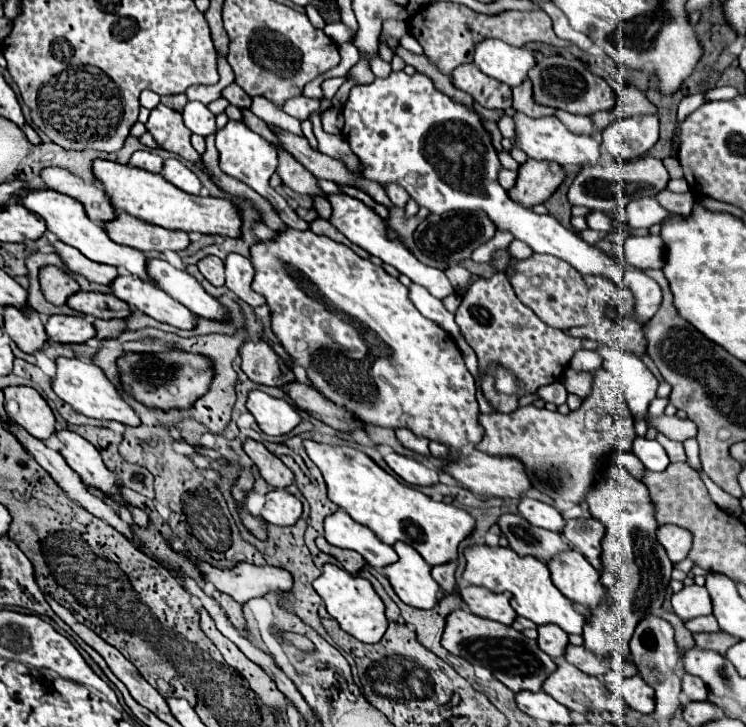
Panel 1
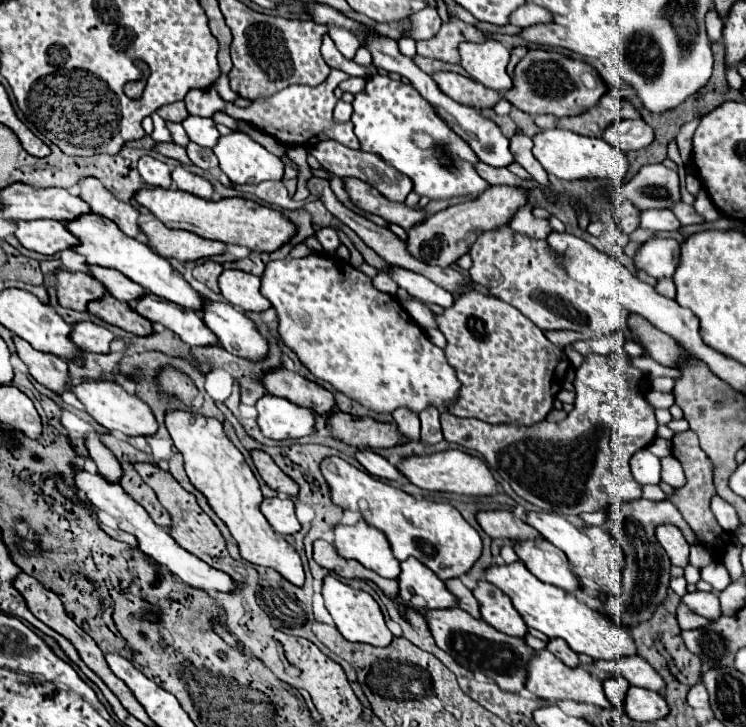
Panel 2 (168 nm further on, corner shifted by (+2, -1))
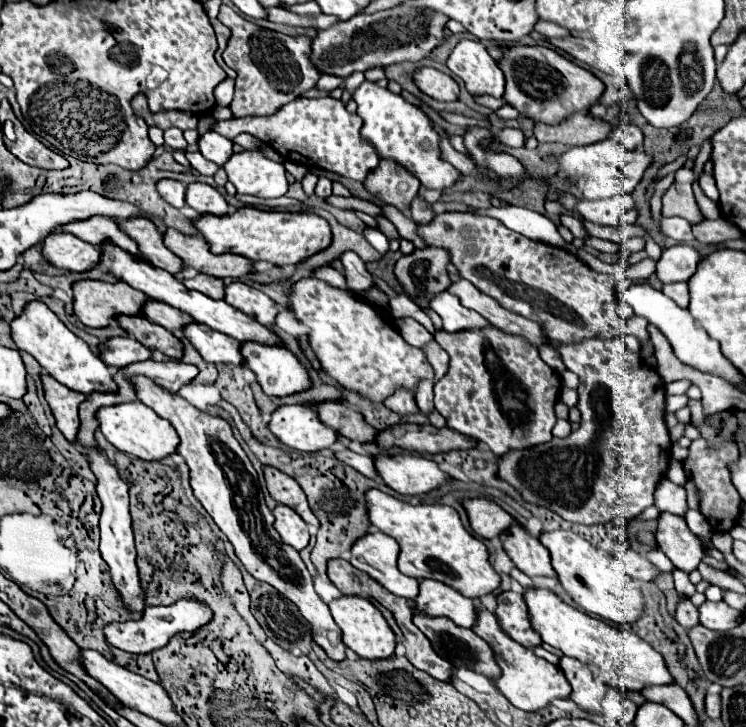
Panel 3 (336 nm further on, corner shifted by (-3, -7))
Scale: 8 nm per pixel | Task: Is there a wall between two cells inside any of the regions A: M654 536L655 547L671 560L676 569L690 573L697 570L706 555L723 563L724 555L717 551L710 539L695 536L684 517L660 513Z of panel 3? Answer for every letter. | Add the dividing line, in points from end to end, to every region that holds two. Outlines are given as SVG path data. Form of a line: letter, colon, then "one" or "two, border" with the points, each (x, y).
A: one

